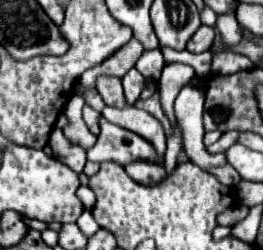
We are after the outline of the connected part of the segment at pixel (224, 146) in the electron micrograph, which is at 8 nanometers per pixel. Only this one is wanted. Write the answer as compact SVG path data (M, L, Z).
M234 130L234 132L224 132L224 134L220 136L220 140L214 142L214 144L210 144L206 150L208 150L210 154L214 154L214 152L226 152L226 150L236 142L236 138L238 138L238 132L236 132L236 130Z

